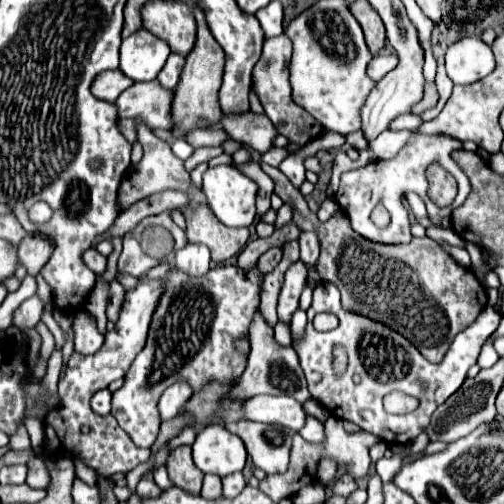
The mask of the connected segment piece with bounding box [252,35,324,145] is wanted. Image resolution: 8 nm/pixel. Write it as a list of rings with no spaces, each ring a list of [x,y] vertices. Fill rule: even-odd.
[[[278,35],[278,37],[266,39],[264,41],[262,57],[256,63],[254,73],[252,73],[252,83],[254,83],[254,91],[256,91],[256,95],[260,99],[266,115],[270,117],[270,121],[274,123],[274,127],[278,129],[278,133],[284,135],[284,137],[288,137],[290,143],[304,145],[304,143],[310,143],[312,139],[320,137],[322,131],[324,131],[324,127],[318,125],[318,121],[314,121],[314,117],[310,117],[310,113],[306,113],[300,105],[296,105],[292,101],[290,71],[288,71],[290,57],[292,57],[292,43],[290,43],[290,39],[286,35]]]

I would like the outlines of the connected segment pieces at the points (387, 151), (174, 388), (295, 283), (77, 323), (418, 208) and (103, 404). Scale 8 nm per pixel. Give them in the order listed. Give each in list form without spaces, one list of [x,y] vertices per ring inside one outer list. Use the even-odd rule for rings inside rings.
[[[384,131],[376,141],[370,143],[370,149],[378,159],[392,159],[408,141],[412,131]]]
[[[176,381],[174,385],[170,385],[162,393],[160,403],[158,403],[162,419],[164,421],[174,419],[178,415],[178,411],[182,409],[182,405],[190,399],[190,395],[192,395],[192,389],[190,389],[190,385],[186,385],[186,381]]]
[[[296,261],[286,271],[286,281],[280,291],[278,299],[278,319],[284,323],[290,323],[292,313],[298,309],[298,297],[306,285],[306,267],[302,261]]]
[[[80,311],[74,317],[74,351],[84,355],[94,355],[104,343],[104,337],[98,333],[94,319],[88,311]]]
[[[408,193],[406,200],[410,206],[410,210],[417,218],[428,217],[427,210],[423,201],[415,193]]]
[[[100,389],[98,393],[94,393],[94,397],[90,401],[90,407],[98,415],[108,415],[110,413],[110,399],[112,399],[112,393],[108,389]]]

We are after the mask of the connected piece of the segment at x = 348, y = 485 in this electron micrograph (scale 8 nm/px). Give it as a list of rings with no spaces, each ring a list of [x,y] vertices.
[[[344,475],[338,483],[336,483],[336,487],[334,487],[334,493],[338,493],[338,495],[344,495],[344,497],[348,497],[354,489],[358,489],[358,485],[356,485],[356,479],[354,477],[350,477],[350,475]]]

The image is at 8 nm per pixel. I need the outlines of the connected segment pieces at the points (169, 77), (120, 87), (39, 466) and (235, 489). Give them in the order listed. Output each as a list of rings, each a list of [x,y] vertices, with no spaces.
[[[172,53],[172,55],[168,57],[164,69],[158,73],[158,81],[160,81],[160,85],[166,87],[166,89],[174,89],[174,87],[178,85],[182,67],[184,67],[184,57]]]
[[[120,69],[116,71],[106,71],[102,75],[96,77],[96,81],[92,83],[92,93],[98,99],[106,99],[106,101],[116,101],[118,95],[128,89],[134,81],[130,81],[130,77],[126,77]]]
[[[33,457],[29,460],[26,483],[35,489],[48,489],[50,476],[46,465],[40,457]]]
[[[232,473],[222,479],[222,495],[224,497],[236,497],[246,487],[246,481],[242,473]]]

